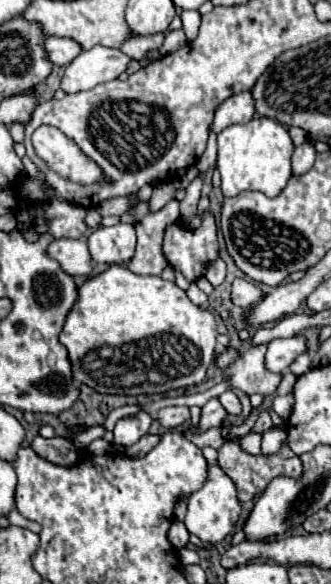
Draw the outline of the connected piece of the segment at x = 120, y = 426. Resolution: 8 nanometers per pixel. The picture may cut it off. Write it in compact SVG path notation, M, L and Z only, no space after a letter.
M138 412L128 418L120 418L114 426L114 444L120 446L132 446L136 444L142 436L148 434L152 424L152 418L146 412Z

